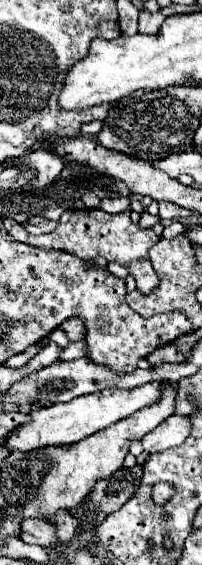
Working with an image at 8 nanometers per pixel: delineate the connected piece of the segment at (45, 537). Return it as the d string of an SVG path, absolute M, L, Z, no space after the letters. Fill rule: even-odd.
M25 519L21 521L21 537L23 543L31 545L41 545L41 547L53 547L57 545L57 535L53 525L47 521L37 521L37 519Z

